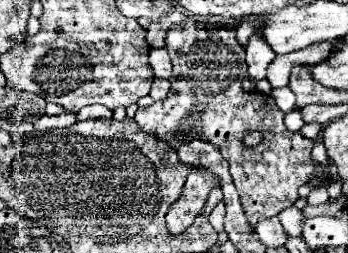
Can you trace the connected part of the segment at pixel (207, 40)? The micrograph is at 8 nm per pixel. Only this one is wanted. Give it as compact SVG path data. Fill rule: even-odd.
M190 18L170 27L166 36L166 50L174 64L170 92L164 102L138 108L134 120L144 132L158 134L162 140L170 142L172 148L182 138L166 136L182 130L200 140L216 144L230 164L234 186L240 194L242 208L252 228L258 220L272 218L284 208L292 206L298 198L296 190L306 184L310 176L328 176L318 172L312 164L310 152L314 148L314 140L304 138L300 132L288 132L284 126L284 114L278 108L270 106L268 110L254 112L250 106L246 106L250 102L260 102L266 106L268 98L262 94L252 96L242 88L238 76L246 76L246 54L236 40L235 30L212 29ZM256 130L262 132L262 142L250 148L244 144L244 136Z

